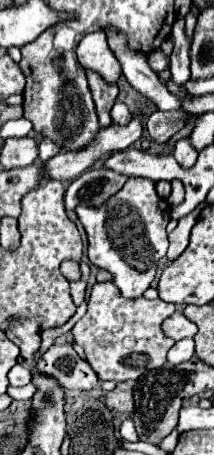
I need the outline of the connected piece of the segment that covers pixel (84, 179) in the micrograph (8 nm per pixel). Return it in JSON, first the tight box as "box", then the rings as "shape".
{"box":[65,169,127,211],"shape":[[[89,169],[81,173],[65,191],[65,209],[73,211],[77,205],[87,207],[99,207],[109,197],[113,197],[127,177],[117,177],[117,173],[111,173],[109,169]]]}

